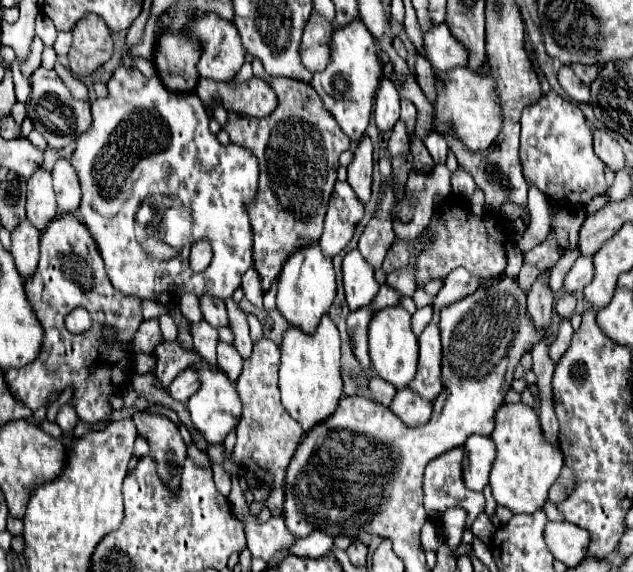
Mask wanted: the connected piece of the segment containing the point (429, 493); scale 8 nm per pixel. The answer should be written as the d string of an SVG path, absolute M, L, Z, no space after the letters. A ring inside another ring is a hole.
M463 447L451 449L439 457L435 457L427 469L425 469L425 483L423 483L423 491L425 491L425 509L427 515L435 521L441 523L441 515L447 507L463 507L469 511L469 519L467 519L467 529L471 527L473 519L477 515L481 515L485 511L485 497L483 493L475 493L475 491L467 491L463 485L463 477L461 477L461 461L463 461Z

